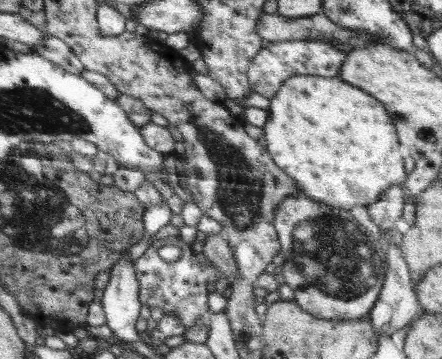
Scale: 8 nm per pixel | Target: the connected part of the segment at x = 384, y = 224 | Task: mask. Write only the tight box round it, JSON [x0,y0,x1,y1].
[367,185,404,234]

